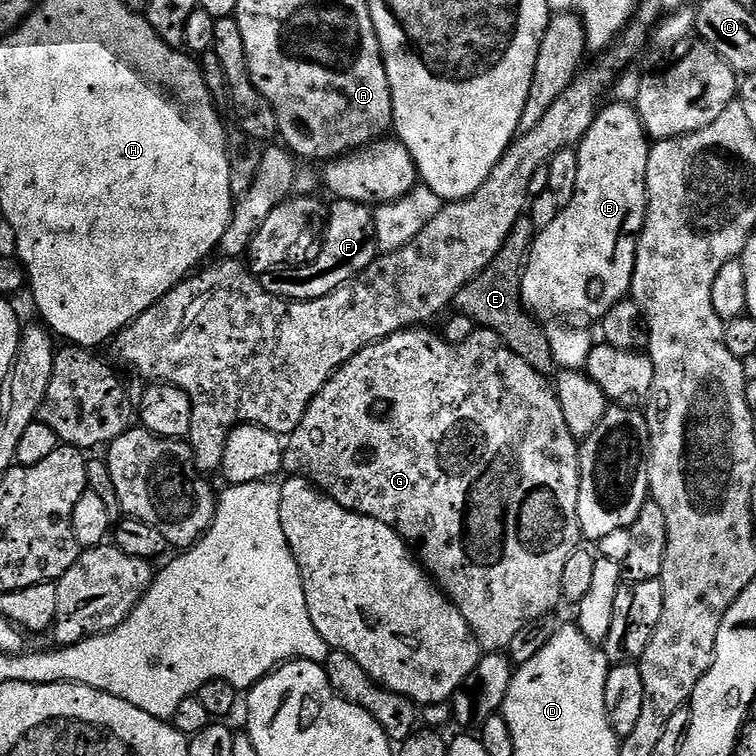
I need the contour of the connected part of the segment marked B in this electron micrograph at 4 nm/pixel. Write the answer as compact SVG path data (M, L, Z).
M628 102L617 103L617 108L601 107L600 112L594 118L594 126L586 130L586 134L581 138L576 153L578 154L578 186L574 190L574 202L570 206L560 209L558 218L550 222L550 226L539 229L535 240L532 241L532 249L528 251L528 259L523 267L521 278L521 300L528 312L537 317L544 316L565 316L565 321L570 320L593 320L599 322L603 320L606 313L614 310L618 302L622 302L631 293L632 275L636 265L636 242L641 230L644 229L644 219L648 213L648 187L646 186L646 162L648 161L648 150L650 147L650 137L645 132L640 116L636 113L635 107Z

